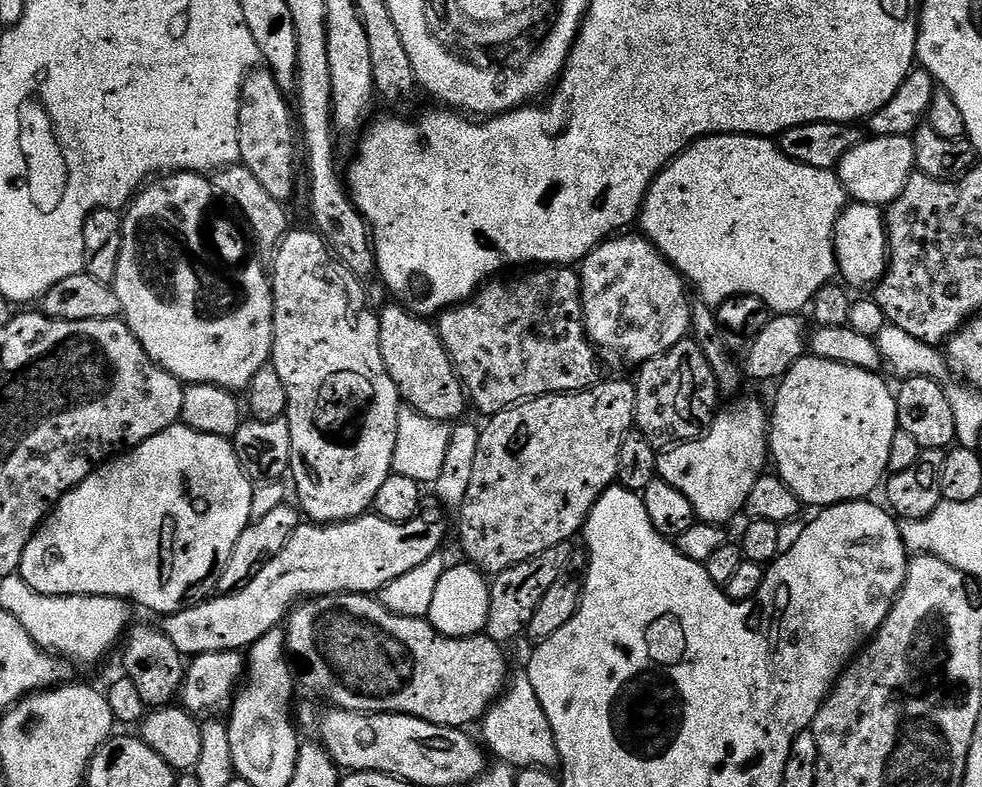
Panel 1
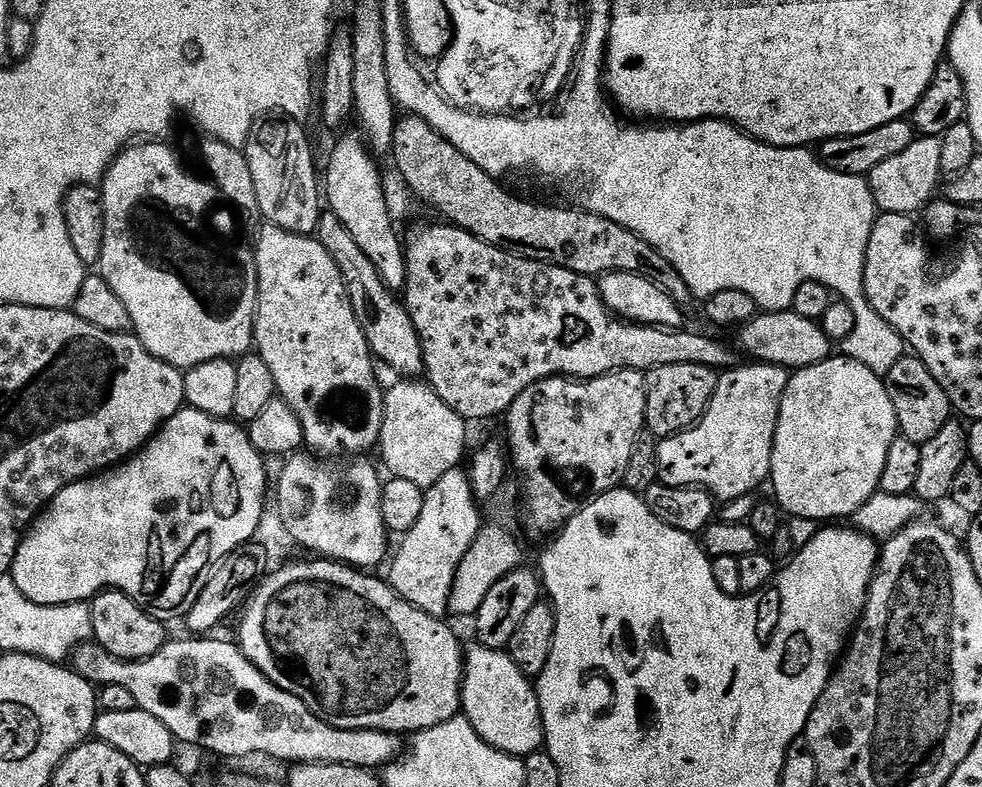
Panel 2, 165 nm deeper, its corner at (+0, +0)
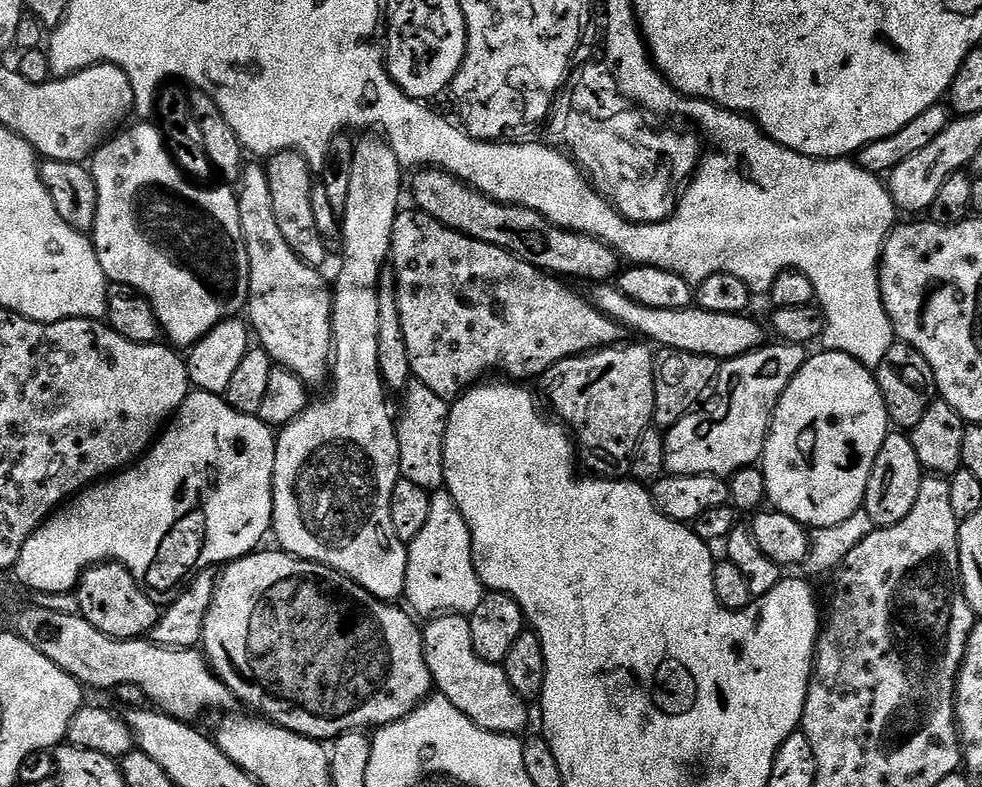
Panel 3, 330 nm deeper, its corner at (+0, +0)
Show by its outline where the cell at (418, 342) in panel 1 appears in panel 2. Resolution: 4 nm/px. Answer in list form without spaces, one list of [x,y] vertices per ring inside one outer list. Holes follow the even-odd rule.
[[[321,211],[314,236],[322,246],[326,246],[326,254],[334,258],[334,266],[338,266],[342,274],[346,294],[350,298],[350,306],[362,326],[362,334],[373,357],[381,365],[384,363],[386,367],[393,368],[397,372],[397,377],[419,377],[424,370],[420,340],[416,337],[414,324],[410,322],[410,314],[404,308],[401,297],[391,292],[382,282],[378,270],[374,270],[374,262],[366,258],[357,240],[346,231],[346,226],[342,226],[341,220],[333,212]]]

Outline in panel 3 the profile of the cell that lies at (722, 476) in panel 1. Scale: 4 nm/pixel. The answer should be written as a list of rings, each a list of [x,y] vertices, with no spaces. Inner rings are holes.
[[[783,342],[765,343],[762,348],[742,354],[733,360],[725,360],[720,365],[720,376],[716,380],[714,394],[703,401],[701,407],[684,416],[672,428],[667,429],[666,469],[671,475],[710,474],[721,478],[731,478],[743,468],[751,468],[763,457],[764,443],[768,437],[768,427],[772,424],[772,411],[782,398],[786,386],[798,374],[806,359],[803,344],[786,344]]]

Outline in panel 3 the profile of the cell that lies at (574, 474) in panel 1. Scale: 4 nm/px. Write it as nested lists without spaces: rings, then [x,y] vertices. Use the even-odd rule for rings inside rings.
[[[644,342],[628,343],[571,356],[550,366],[538,378],[539,395],[544,395],[556,411],[555,419],[574,433],[583,467],[585,464],[592,471],[589,473],[605,480],[624,478],[631,473],[638,434],[652,424],[654,414],[653,349]]]

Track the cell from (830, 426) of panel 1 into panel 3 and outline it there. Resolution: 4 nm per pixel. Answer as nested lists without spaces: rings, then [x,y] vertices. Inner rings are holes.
[[[825,350],[825,352],[818,353],[817,356],[809,355],[798,370],[798,374],[794,374],[790,386],[786,386],[782,398],[776,404],[776,409],[772,411],[772,424],[768,427],[768,437],[764,443],[762,457],[762,471],[766,478],[766,490],[768,491],[767,499],[770,504],[772,500],[771,507],[775,511],[794,518],[809,530],[834,527],[845,522],[856,511],[863,509],[866,482],[870,482],[870,470],[874,470],[874,458],[878,458],[878,450],[882,450],[882,442],[886,442],[889,431],[890,421],[886,410],[886,402],[882,398],[882,390],[878,386],[873,369],[868,368],[854,358],[850,358],[850,354],[842,354],[841,352]]]

